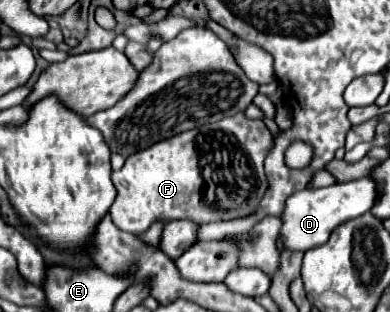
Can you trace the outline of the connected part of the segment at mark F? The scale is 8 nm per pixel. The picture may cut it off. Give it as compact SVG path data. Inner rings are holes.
M237 113L217 123L209 123L179 133L177 137L159 141L149 149L129 155L125 159L125 165L113 173L117 199L109 209L111 219L121 231L141 235L157 221L167 223L173 219L187 219L193 221L195 225L203 225L211 221L229 221L229 219L253 215L259 209L261 197L265 197L265 187L269 187L263 169L263 159L267 157L271 147L273 147L273 135L265 127L265 123L247 119L245 113Z

